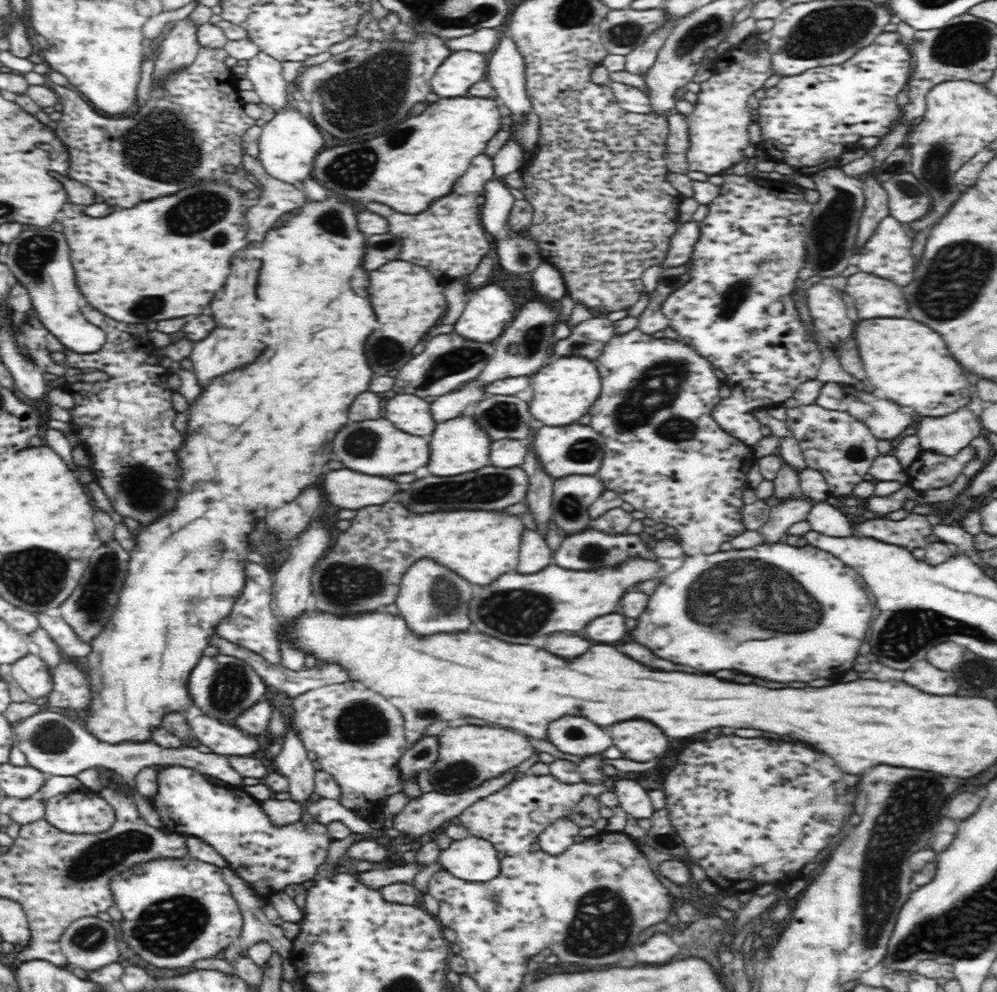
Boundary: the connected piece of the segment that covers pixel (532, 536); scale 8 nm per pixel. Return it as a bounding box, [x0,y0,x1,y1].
[516,532,555,574]

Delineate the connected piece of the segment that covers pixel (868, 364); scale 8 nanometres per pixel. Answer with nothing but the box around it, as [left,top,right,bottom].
[854,318,974,418]

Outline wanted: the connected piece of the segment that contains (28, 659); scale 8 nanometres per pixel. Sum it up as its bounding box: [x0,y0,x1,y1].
[11,653,54,700]

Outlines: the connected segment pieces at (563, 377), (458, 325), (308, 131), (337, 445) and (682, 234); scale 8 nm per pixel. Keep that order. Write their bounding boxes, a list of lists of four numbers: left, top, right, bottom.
[[529,357,601,425],[453,286,514,343],[259,110,324,186],[334,420,428,476],[661,219,700,268]]

